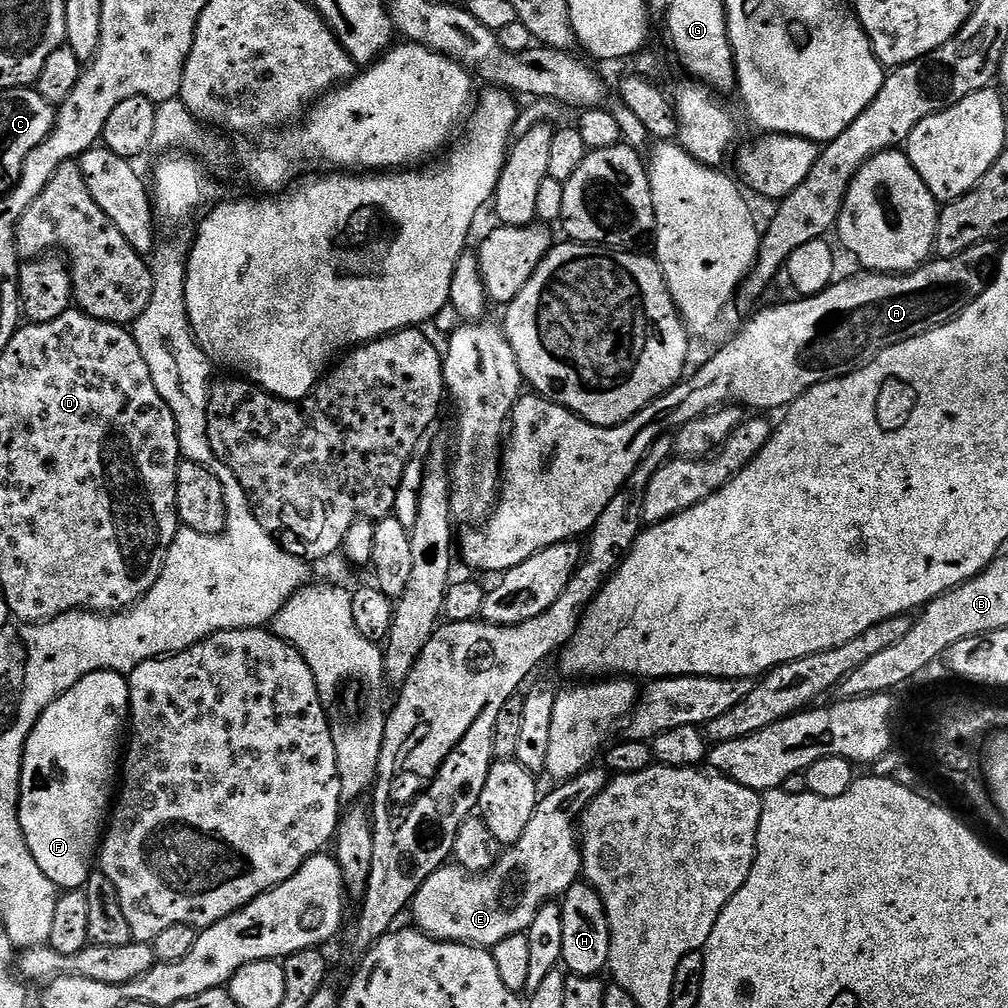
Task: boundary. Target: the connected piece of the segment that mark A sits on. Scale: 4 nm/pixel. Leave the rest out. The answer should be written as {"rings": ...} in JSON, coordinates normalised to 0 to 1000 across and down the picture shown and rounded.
{"rings":[[[984,240],[967,242],[954,252],[938,258],[922,257],[920,262],[913,263],[905,270],[886,272],[857,268],[852,271],[854,274],[845,274],[842,278],[830,277],[811,294],[790,296],[787,302],[770,302],[767,306],[760,306],[751,313],[744,314],[738,326],[723,341],[716,342],[688,373],[686,370],[665,388],[646,397],[636,409],[608,425],[582,421],[564,405],[541,397],[535,391],[517,392],[508,405],[506,424],[498,445],[496,494],[479,523],[468,522],[457,527],[460,528],[457,532],[455,529],[455,555],[457,552],[460,555],[457,557],[473,568],[499,569],[522,558],[522,554],[534,550],[534,546],[542,546],[542,542],[578,533],[587,527],[589,518],[593,518],[593,510],[605,502],[607,491],[618,484],[654,433],[670,430],[681,419],[719,403],[737,403],[742,407],[781,406],[808,383],[833,373],[844,373],[856,361],[875,351],[875,347],[942,320],[953,308],[976,291],[990,254],[988,244]]]}

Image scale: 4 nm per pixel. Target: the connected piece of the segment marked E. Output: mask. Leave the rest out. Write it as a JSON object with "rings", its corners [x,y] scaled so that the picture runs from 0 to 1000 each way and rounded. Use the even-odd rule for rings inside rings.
{"rings":[[[584,760],[567,774],[559,775],[552,780],[545,790],[537,789],[530,804],[530,812],[522,815],[522,823],[518,823],[518,829],[493,848],[492,856],[487,861],[463,871],[460,862],[455,859],[441,859],[427,867],[427,871],[423,871],[423,875],[413,884],[407,898],[407,909],[409,905],[413,912],[412,920],[433,933],[468,937],[471,940],[485,942],[498,935],[498,931],[506,931],[515,925],[523,926],[526,915],[530,913],[530,907],[536,900],[559,890],[560,884],[576,872],[577,841],[573,836],[573,814],[585,796],[593,792],[604,773],[604,767],[598,761]]]}

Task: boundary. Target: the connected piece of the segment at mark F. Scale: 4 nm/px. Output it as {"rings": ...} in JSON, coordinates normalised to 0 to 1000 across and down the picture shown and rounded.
{"rings":[[[94,667],[82,671],[72,683],[65,685],[65,688],[44,703],[42,712],[38,712],[34,724],[28,730],[20,769],[22,827],[26,827],[26,839],[30,839],[34,855],[38,855],[42,867],[46,867],[46,871],[50,871],[57,882],[82,882],[96,856],[105,824],[105,811],[113,794],[111,777],[117,774],[121,731],[128,710],[126,674],[118,667]]]}

